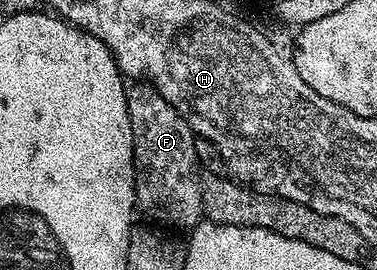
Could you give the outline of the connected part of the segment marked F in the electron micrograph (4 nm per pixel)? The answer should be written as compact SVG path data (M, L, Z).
M141 80L130 85L127 90L127 116L131 120L131 136L133 137L133 177L135 179L135 206L154 223L162 227L174 226L177 230L192 231L203 218L201 205L201 184L199 163L195 152L194 132L182 114L178 114L166 98L159 93L156 86Z

